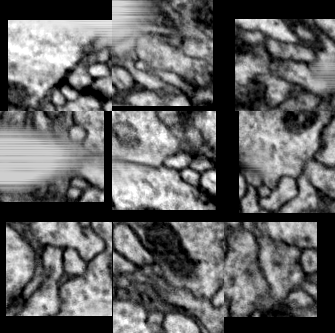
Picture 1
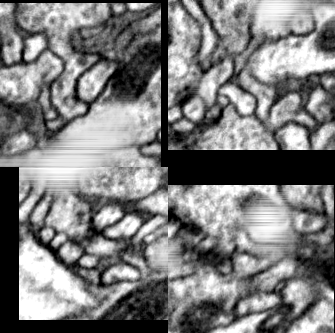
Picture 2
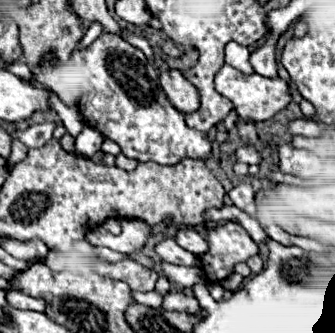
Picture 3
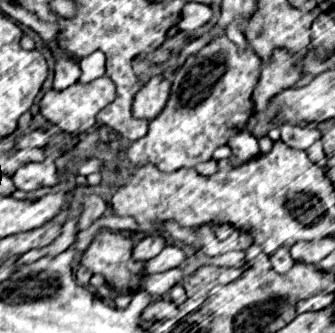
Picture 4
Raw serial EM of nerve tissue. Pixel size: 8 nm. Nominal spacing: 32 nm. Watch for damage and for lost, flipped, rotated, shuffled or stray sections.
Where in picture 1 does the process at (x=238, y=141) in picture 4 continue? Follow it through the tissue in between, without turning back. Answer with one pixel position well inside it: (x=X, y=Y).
(x=211, y=181)

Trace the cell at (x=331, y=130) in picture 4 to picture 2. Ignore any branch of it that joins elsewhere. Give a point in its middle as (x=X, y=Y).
(x=288, y=110)

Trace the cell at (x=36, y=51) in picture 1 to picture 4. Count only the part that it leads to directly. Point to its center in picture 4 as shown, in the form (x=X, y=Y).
(x=41, y=317)

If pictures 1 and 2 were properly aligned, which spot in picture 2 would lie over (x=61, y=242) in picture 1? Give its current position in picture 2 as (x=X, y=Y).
(x=21, y=68)

